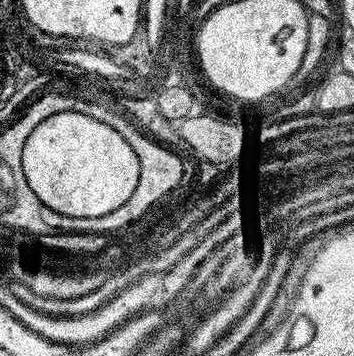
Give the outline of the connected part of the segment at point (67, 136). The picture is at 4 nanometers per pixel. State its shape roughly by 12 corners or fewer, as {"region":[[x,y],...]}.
{"region":[[55,114],[19,164],[49,206],[105,214],[134,172],[114,128]]}

